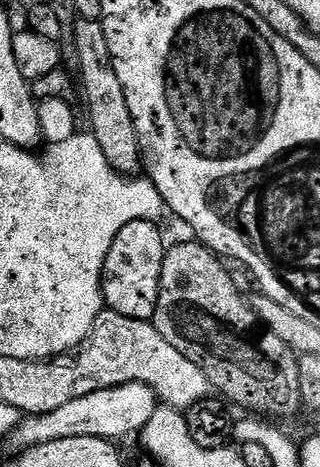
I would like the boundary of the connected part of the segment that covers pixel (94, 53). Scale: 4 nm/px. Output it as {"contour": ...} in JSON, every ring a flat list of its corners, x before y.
{"contour":[[81,18,74,29,74,40,81,65,78,83,79,86,84,86,84,95,88,98,88,115,92,118,90,131,96,135,108,166,116,174,125,177,139,176,142,171,142,144,136,136,136,126,132,124,132,114,126,105,124,90,118,81,116,70,112,67,103,22]]}

